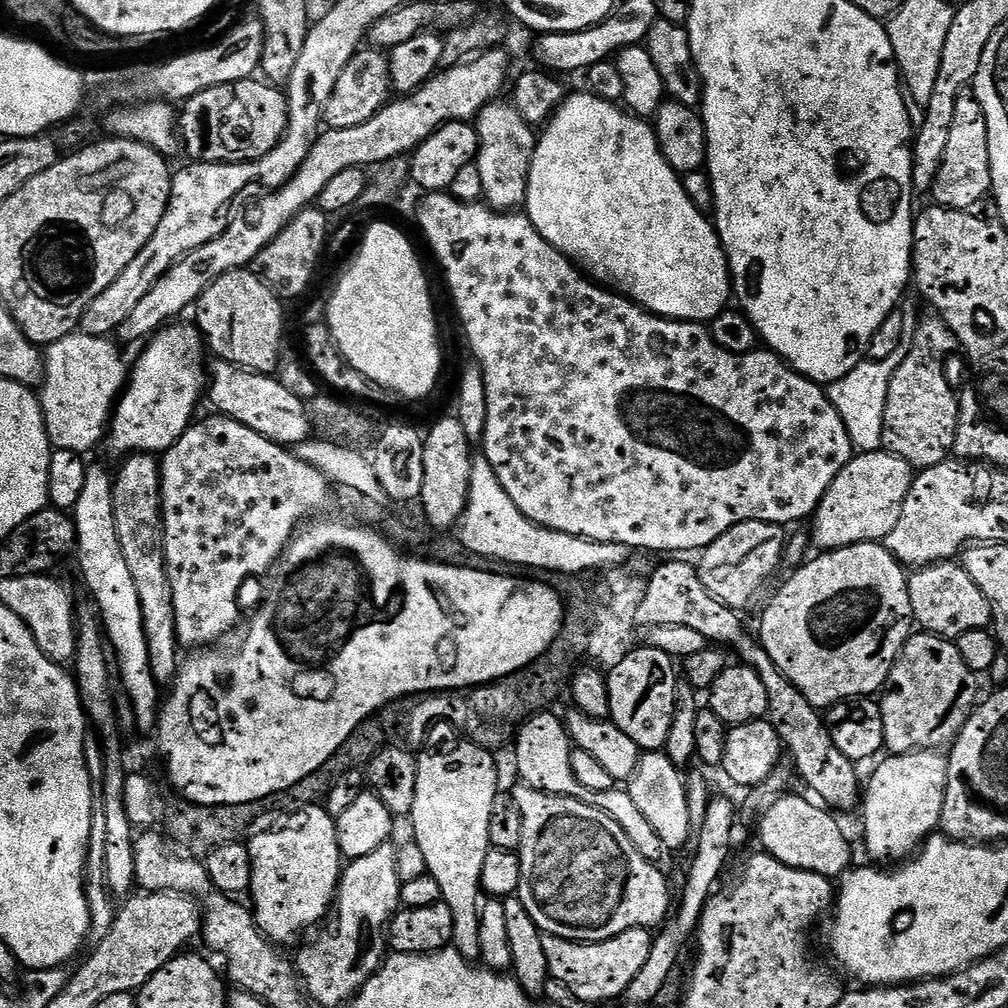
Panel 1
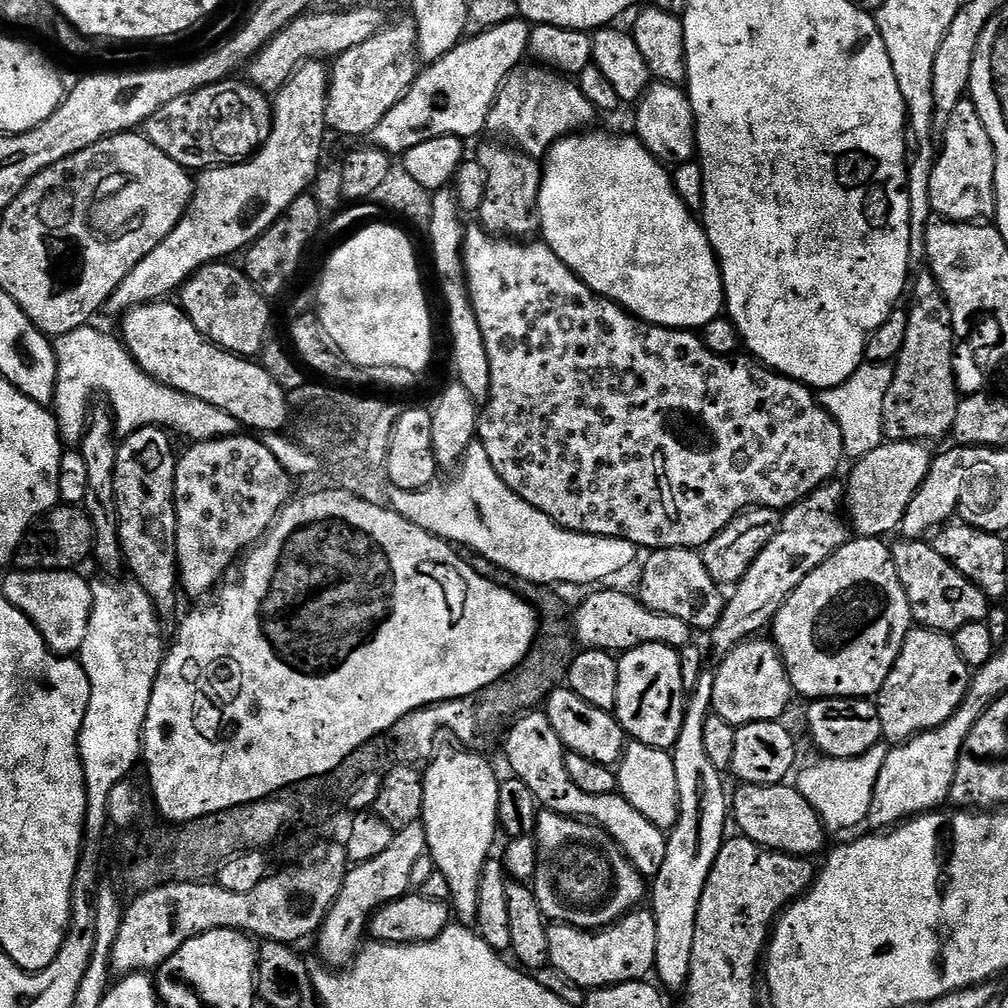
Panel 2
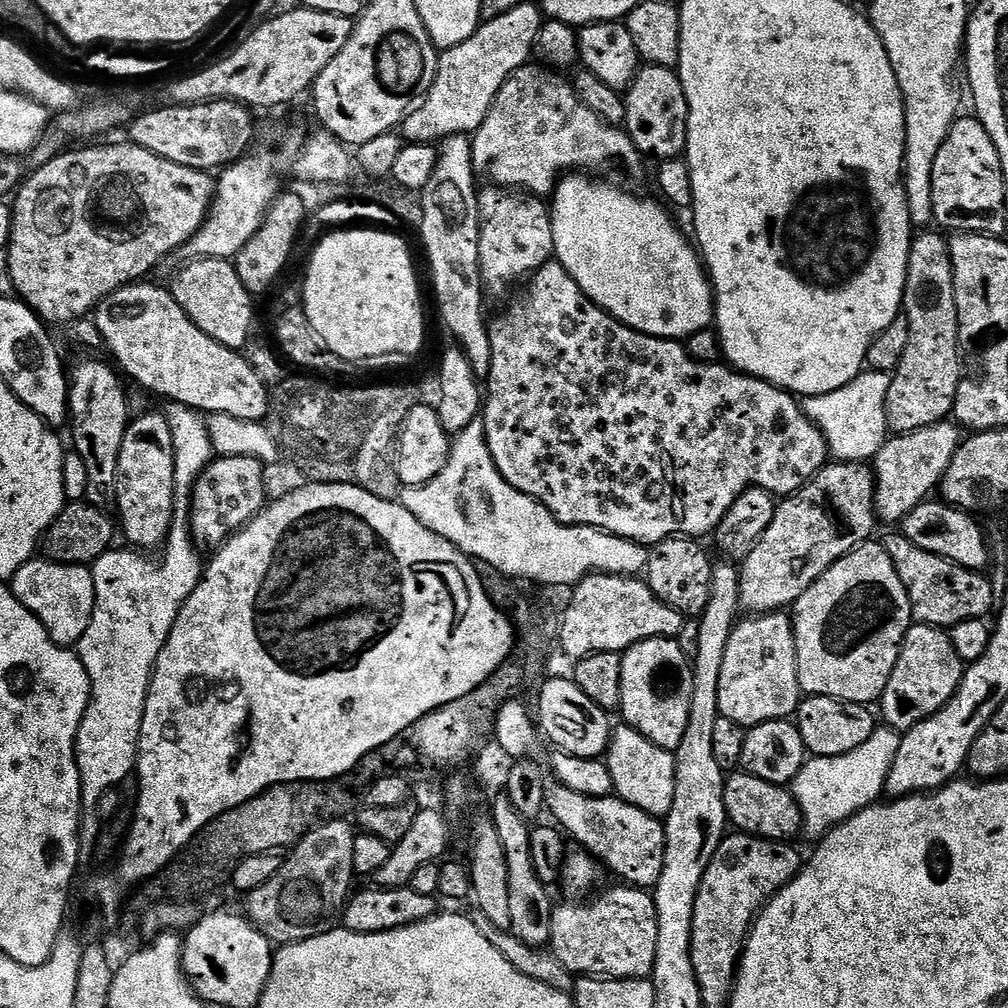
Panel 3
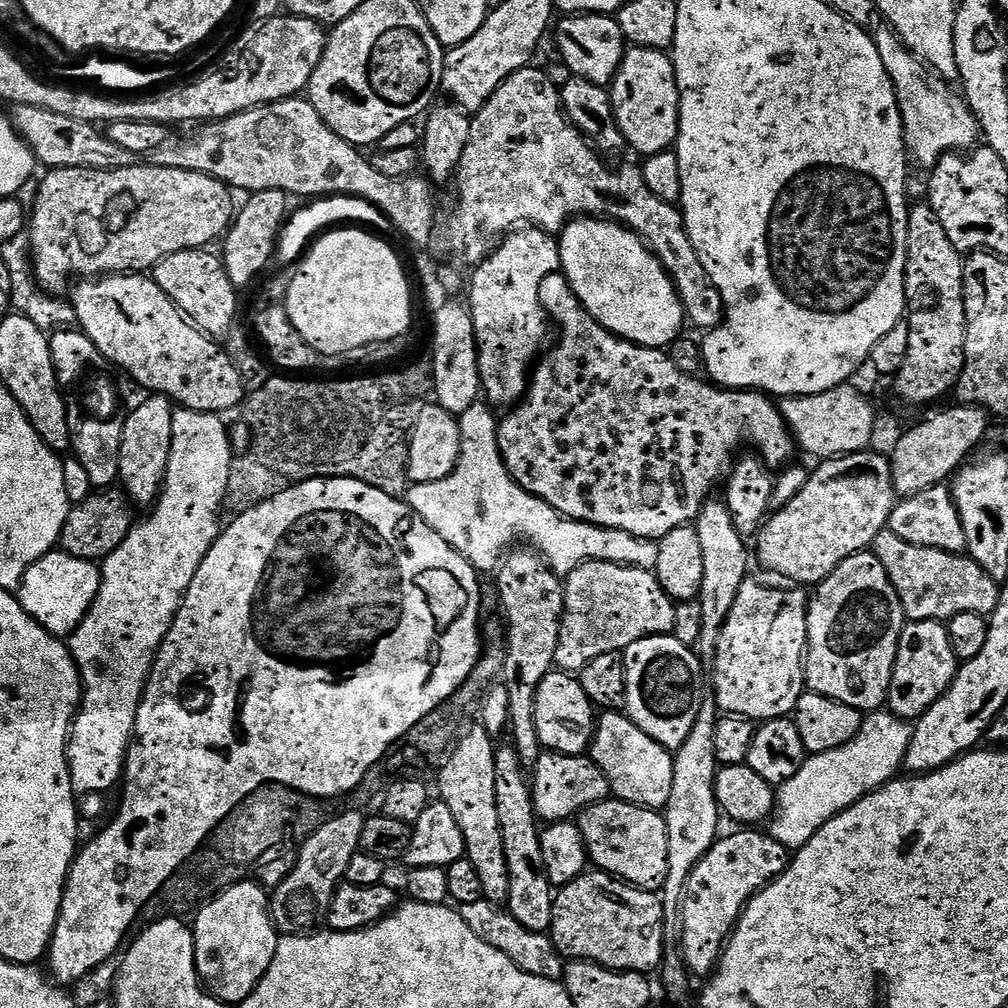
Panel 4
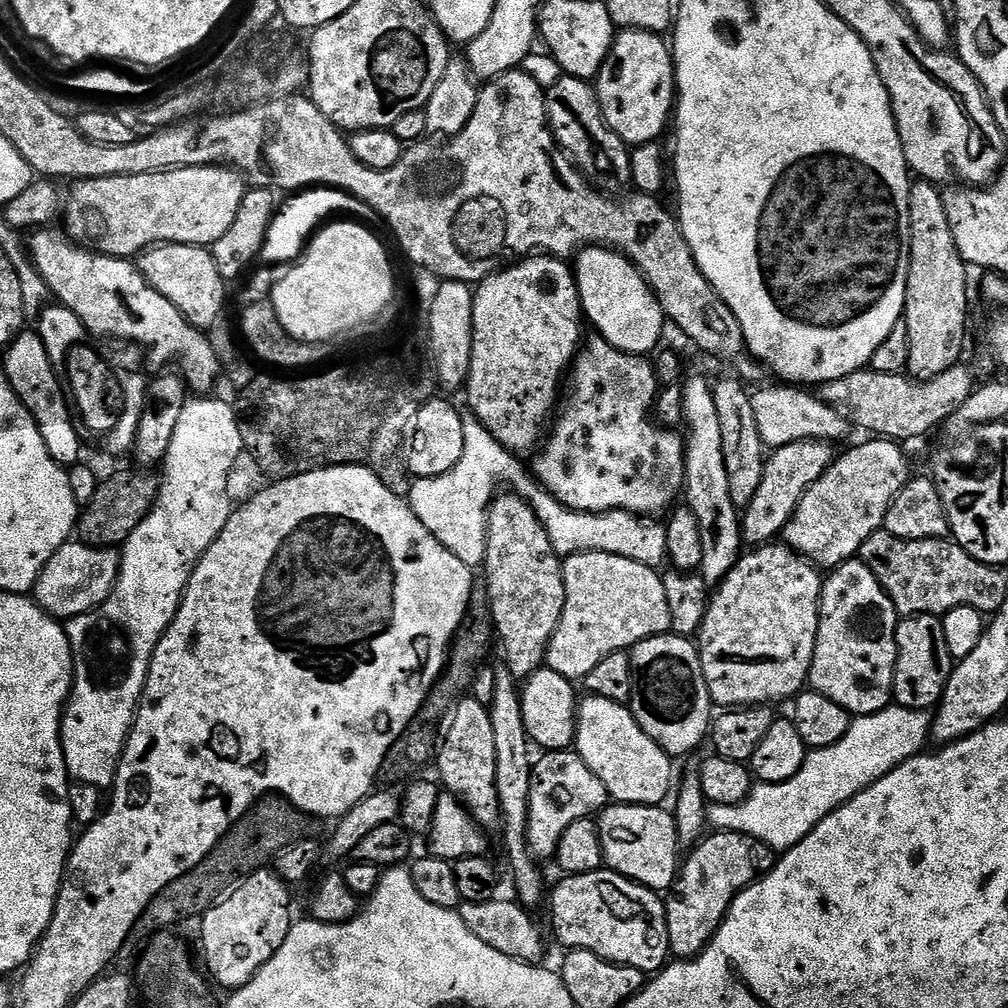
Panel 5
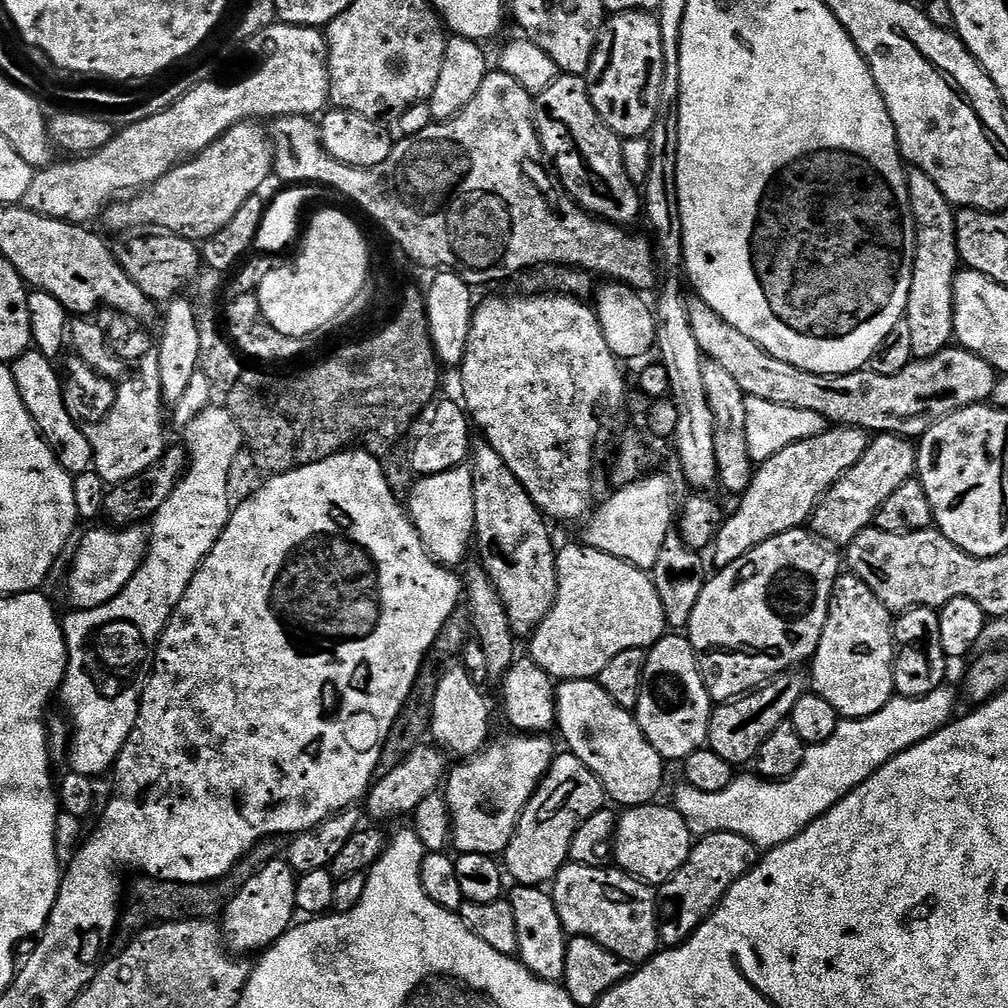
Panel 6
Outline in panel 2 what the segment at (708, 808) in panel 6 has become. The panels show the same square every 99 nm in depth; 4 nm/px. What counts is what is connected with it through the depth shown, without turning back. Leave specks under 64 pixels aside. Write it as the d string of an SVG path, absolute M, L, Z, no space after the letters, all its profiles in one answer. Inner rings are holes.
M881 742L852 760L820 758L800 777L795 777L795 787L799 788L802 798L814 806L825 829L844 832L847 828L856 828L867 821L870 802L874 798L874 786L878 782L878 774L882 774L882 762L886 762L889 751L889 745Z

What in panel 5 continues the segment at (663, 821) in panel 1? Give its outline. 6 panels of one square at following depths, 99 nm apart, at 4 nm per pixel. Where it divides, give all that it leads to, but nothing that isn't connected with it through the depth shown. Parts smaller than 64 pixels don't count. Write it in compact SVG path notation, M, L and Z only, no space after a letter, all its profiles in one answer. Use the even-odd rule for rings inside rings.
M585 695L579 701L578 711L576 714L576 738L574 741L574 751L577 756L582 758L582 762L586 762L586 766L590 766L590 770L602 782L602 786L606 786L609 797L618 804L651 804L653 806L660 806L665 803L664 799L669 796L674 788L674 780L672 784L672 764L674 764L673 757L667 756L660 747L642 730L642 726L638 726L638 722L632 716L631 707L623 704L615 704L606 698L598 698L597 696Z

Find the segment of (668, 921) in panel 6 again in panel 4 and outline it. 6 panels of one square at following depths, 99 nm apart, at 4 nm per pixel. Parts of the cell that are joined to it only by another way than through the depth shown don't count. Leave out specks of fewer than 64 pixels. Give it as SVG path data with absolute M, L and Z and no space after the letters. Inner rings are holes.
M736 830L733 836L717 839L710 851L703 856L694 866L690 878L684 887L684 900L680 904L680 914L678 925L680 924L680 945L678 951L684 958L684 964L689 973L696 972L711 973L715 969L720 953L726 947L726 941L736 929L736 924L740 921L740 914L747 906L749 900L761 892L767 884L771 884L788 869L790 859L790 849L782 846L767 831L764 830Z

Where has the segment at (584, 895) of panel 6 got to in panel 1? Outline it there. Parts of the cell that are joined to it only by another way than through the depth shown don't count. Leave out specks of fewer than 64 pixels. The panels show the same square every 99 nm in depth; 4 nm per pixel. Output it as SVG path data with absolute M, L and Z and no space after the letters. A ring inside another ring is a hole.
M631 928L622 934L618 934L609 940L603 940L597 944L583 944L580 940L567 940L545 934L542 938L542 946L546 950L546 966L548 975L553 980L562 982L577 998L582 998L589 1006L604 1004L607 1000L620 1000L625 990L634 982L634 977L646 966L646 958L650 958L650 946L653 933L646 928Z

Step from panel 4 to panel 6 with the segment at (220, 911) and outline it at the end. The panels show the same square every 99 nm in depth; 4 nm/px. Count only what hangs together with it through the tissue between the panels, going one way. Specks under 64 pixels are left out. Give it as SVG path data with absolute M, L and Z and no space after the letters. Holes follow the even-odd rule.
M272 858L265 863L263 867L251 873L245 879L240 891L228 901L222 912L222 931L227 947L233 953L244 954L240 952L256 952L271 948L278 938L282 938L282 934L293 927L294 919L297 915L296 910L296 882L298 879L297 873L293 872L292 868L284 858Z

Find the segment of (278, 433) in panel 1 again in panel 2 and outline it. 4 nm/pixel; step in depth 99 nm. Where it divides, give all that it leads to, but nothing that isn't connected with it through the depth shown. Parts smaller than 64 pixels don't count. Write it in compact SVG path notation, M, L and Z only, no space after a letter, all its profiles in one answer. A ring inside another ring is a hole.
M179 303L142 304L125 312L119 324L124 347L136 359L138 367L159 384L202 398L202 402L210 402L218 410L226 410L230 418L256 434L280 432L283 424L285 427L289 423L287 395L266 374L263 364L226 352L212 343L192 325Z

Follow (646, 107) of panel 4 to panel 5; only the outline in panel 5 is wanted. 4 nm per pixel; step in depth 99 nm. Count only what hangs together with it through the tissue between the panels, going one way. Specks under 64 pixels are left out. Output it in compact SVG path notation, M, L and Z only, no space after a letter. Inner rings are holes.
M633 28L617 31L612 52L594 81L604 120L629 146L659 141L674 116L676 66L669 41L654 32Z

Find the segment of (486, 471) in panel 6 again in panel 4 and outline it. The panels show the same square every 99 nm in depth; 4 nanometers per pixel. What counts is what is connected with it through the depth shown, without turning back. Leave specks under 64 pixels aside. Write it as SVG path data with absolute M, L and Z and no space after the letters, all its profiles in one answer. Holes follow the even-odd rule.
M527 546L509 551L495 569L495 576L496 592L500 595L500 604L504 607L504 620L508 623L508 648L506 644L502 652L502 682L506 686L506 694L510 694L510 740L525 769L531 770L535 768L542 751L536 729L536 691L542 678L546 678L548 673L553 671L556 663L560 623L564 617L564 585L561 577L548 567L544 557Z

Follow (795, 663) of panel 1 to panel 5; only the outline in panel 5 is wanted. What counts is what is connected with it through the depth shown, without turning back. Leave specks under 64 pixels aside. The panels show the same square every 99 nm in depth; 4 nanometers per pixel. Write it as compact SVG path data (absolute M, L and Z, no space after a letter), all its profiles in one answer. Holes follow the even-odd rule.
M859 558L840 565L824 580L820 595L820 625L814 646L812 668L808 672L811 691L820 692L838 706L844 707L853 717L869 716L893 703L892 683L896 673L896 626L898 617L894 602L882 590L878 578Z

